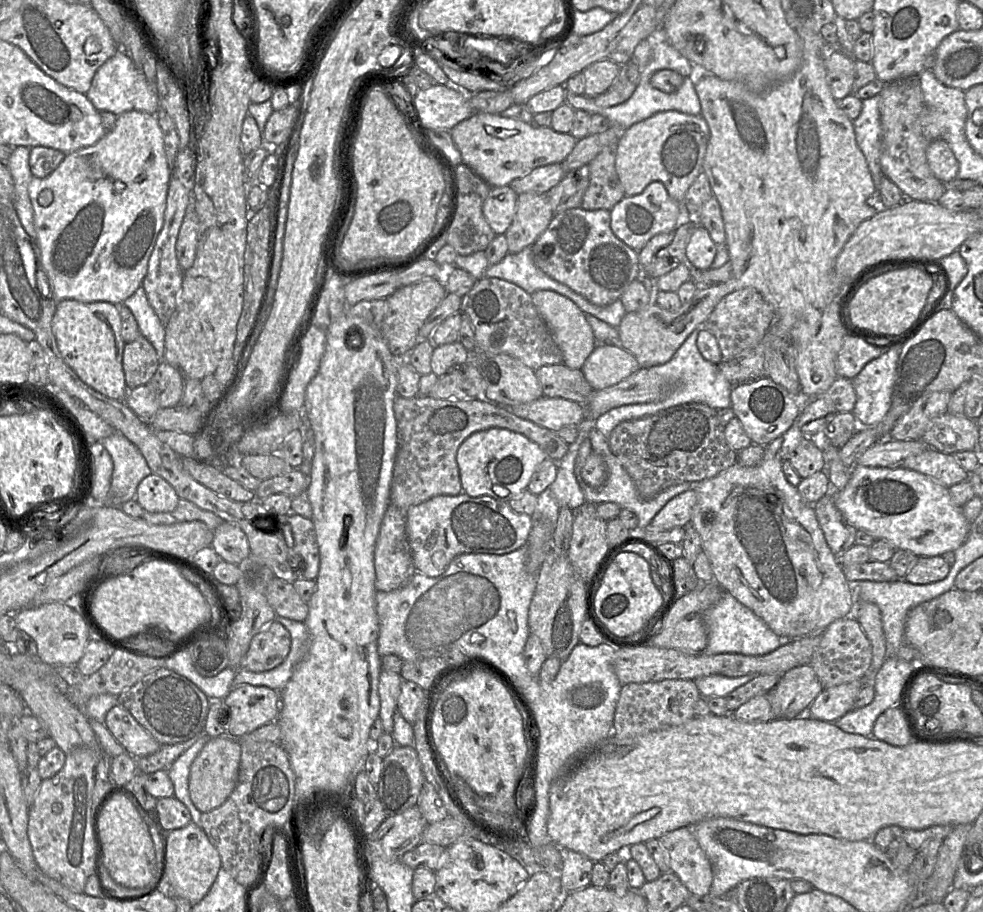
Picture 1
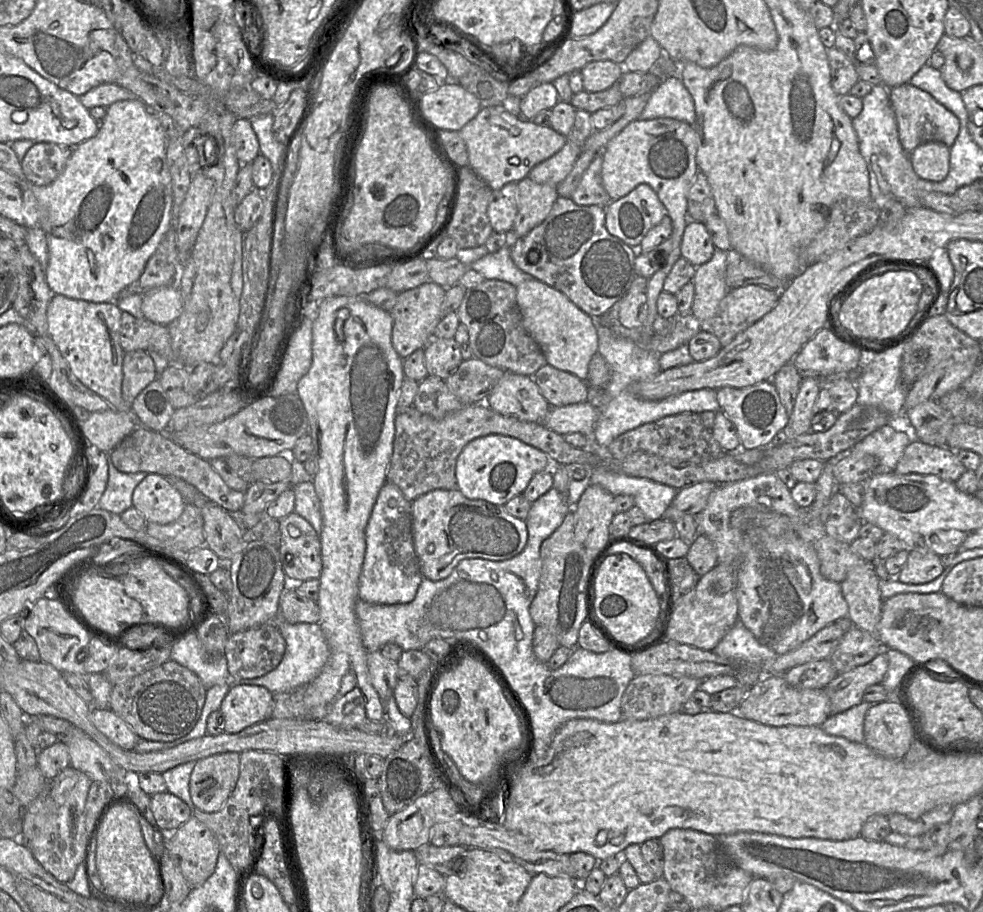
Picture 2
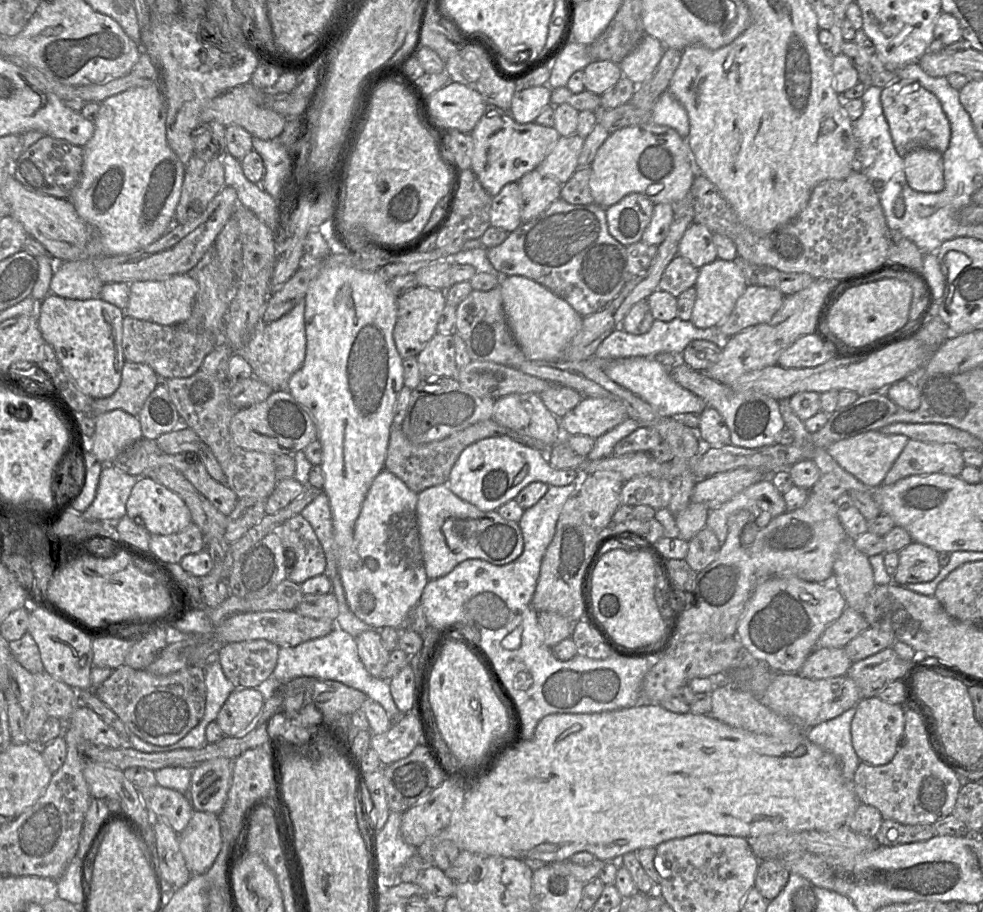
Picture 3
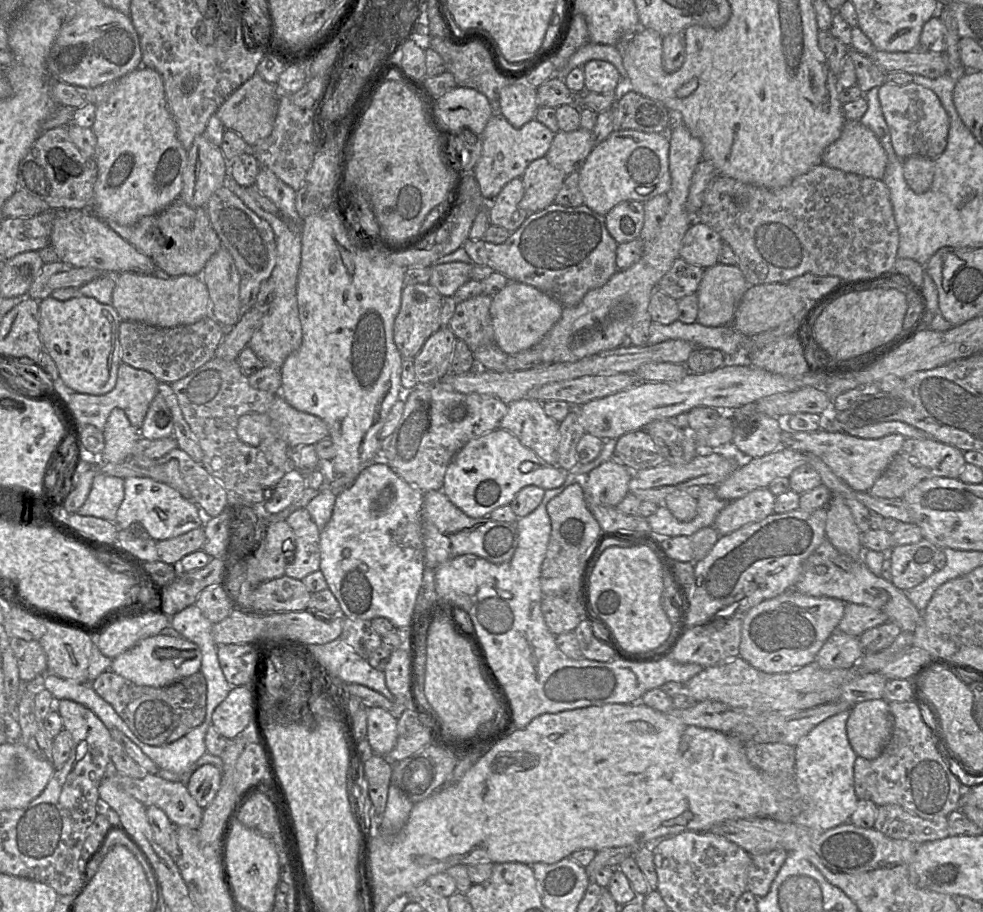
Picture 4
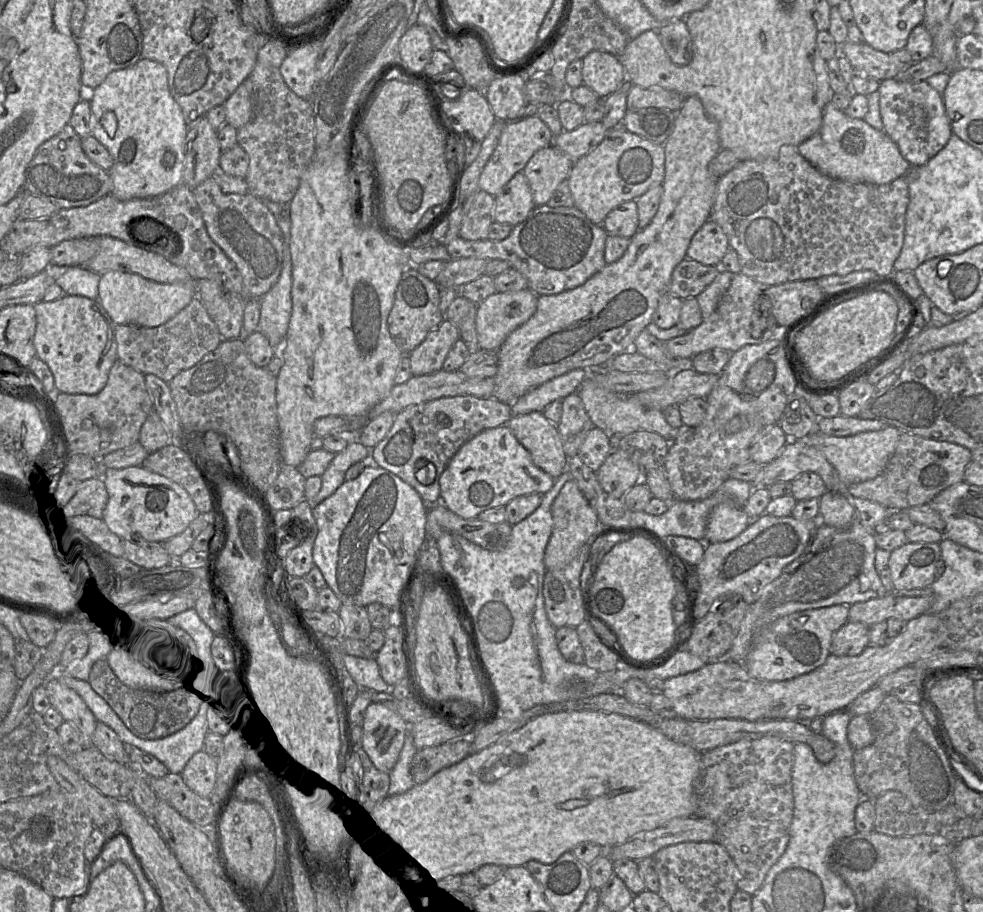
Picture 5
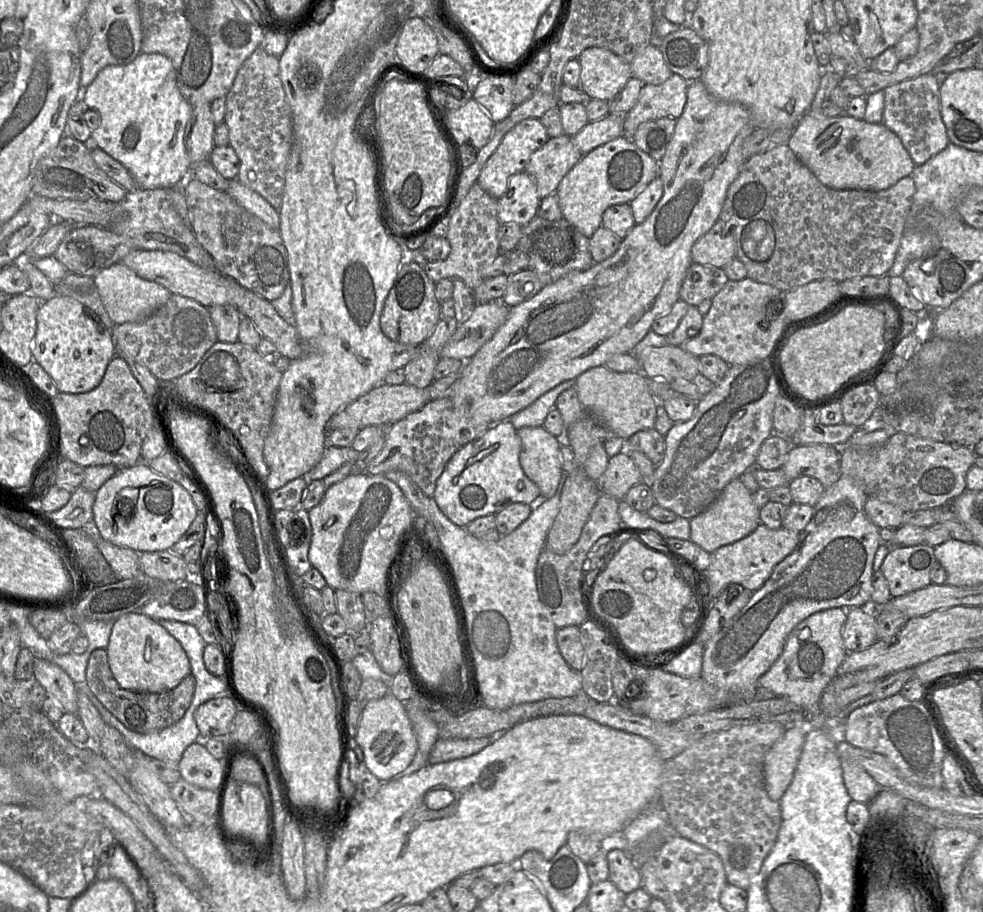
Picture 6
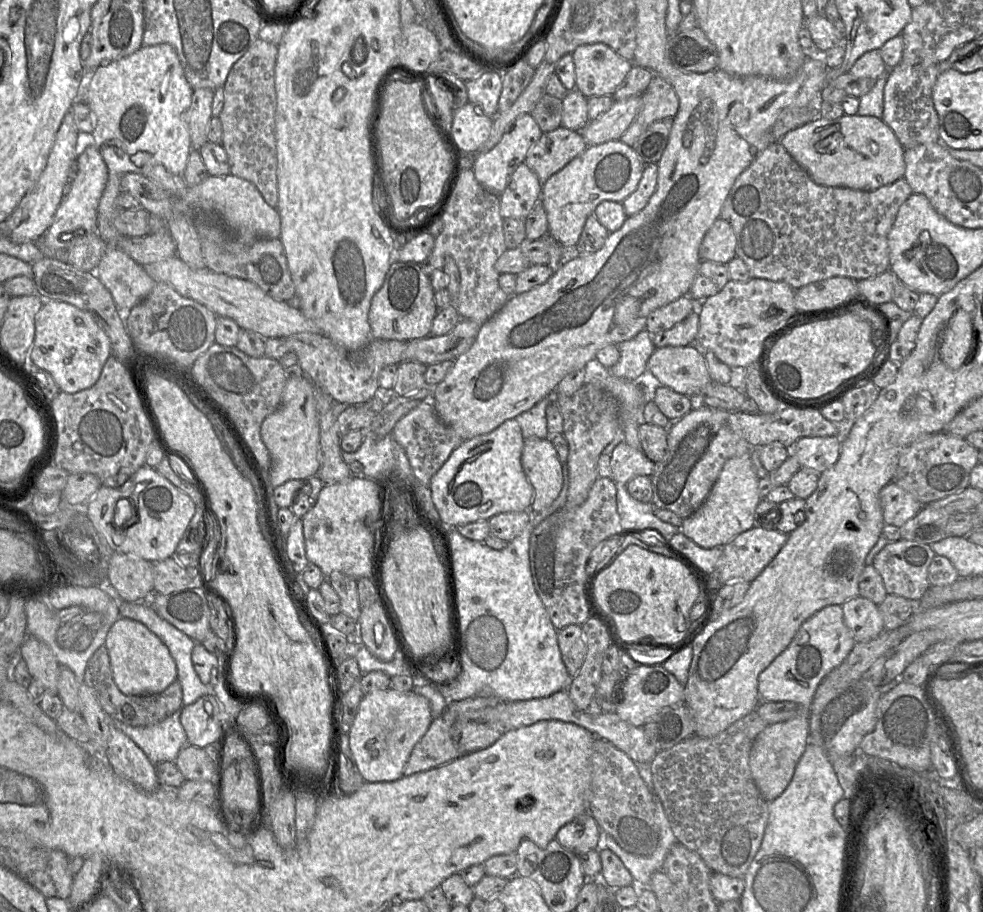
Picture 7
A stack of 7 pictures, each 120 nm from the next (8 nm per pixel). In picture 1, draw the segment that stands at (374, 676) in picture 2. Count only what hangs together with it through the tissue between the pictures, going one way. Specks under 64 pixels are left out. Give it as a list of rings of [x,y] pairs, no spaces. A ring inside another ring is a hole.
[[[381,668],[378,681],[378,695],[380,698],[379,718],[384,732],[391,733],[394,727],[393,715],[397,709],[397,699],[401,692],[402,678],[399,673]]]

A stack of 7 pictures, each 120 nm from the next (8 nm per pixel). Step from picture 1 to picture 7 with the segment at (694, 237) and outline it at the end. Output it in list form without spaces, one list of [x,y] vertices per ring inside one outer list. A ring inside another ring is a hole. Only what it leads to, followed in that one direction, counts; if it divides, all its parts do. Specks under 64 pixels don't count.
[[[719,217],[704,236],[699,256],[701,261],[728,264],[736,257],[736,245],[732,226]]]

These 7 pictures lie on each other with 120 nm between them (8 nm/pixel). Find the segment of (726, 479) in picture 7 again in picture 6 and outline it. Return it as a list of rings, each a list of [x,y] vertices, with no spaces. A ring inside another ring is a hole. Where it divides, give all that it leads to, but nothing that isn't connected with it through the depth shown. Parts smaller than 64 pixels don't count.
[[[736,478],[725,486],[715,501],[707,509],[690,519],[689,540],[697,544],[703,550],[713,553],[718,548],[732,544],[752,533],[760,524],[759,511],[760,508],[754,503],[753,494],[745,487],[739,478]]]

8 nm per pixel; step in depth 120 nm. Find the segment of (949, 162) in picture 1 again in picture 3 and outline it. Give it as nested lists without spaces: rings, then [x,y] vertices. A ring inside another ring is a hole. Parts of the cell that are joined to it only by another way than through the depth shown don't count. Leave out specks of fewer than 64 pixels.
[[[918,148],[904,157],[904,171],[909,186],[918,192],[936,193],[944,189],[943,154]]]

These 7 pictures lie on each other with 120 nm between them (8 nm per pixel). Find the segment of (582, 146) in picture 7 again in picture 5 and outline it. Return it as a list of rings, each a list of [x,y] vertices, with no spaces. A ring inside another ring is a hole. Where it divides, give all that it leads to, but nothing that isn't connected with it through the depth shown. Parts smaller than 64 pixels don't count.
[[[553,144],[538,150],[530,158],[523,173],[531,188],[535,207],[547,205],[559,184],[567,180],[573,163]]]

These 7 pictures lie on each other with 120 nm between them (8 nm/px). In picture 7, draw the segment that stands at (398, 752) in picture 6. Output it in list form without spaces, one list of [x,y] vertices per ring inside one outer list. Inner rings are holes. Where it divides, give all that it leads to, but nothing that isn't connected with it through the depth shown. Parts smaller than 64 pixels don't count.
[[[388,688],[363,696],[348,737],[351,753],[364,780],[395,781],[403,777],[413,747],[427,732],[431,722],[428,700],[413,690],[399,692]]]

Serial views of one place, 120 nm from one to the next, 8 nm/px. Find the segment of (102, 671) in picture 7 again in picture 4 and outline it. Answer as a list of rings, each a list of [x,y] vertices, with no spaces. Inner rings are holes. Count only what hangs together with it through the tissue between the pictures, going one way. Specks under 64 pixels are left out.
[[[109,670],[91,682],[91,686],[114,708],[135,736],[150,746],[171,744],[205,720],[207,685],[200,671],[171,686],[153,688],[136,685]]]

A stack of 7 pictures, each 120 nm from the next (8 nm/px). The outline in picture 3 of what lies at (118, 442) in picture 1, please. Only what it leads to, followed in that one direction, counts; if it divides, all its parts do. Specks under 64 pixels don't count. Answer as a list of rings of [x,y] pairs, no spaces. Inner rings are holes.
[[[104,464],[95,499],[83,512],[89,520],[119,521],[126,515],[126,504],[140,477],[130,475],[113,464]]]

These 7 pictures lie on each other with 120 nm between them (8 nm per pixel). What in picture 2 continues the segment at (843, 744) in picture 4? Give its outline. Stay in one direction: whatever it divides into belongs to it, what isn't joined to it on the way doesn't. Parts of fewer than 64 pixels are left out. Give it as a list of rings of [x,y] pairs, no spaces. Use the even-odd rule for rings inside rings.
[[[861,702],[846,711],[830,715],[820,727],[829,735],[861,743],[864,741],[865,715],[874,704],[877,703]]]

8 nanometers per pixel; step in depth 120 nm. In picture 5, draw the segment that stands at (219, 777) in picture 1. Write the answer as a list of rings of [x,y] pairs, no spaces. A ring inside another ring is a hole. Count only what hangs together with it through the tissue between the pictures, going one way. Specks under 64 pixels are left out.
[[[201,750],[192,756],[181,775],[193,792],[210,798],[216,786],[217,768],[218,760]]]

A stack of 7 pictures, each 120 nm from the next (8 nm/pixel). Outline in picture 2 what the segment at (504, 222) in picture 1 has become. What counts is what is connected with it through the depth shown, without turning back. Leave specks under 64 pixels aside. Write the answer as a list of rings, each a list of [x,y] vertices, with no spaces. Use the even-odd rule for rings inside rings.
[[[518,182],[493,190],[487,214],[493,231],[510,233],[518,212]]]

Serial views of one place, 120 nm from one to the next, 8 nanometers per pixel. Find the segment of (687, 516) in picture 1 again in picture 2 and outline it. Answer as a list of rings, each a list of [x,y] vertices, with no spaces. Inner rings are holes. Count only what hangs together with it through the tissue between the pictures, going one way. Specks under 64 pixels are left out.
[[[699,482],[679,489],[663,519],[675,523],[685,515],[697,516],[706,507],[709,496],[716,486],[713,482]]]

